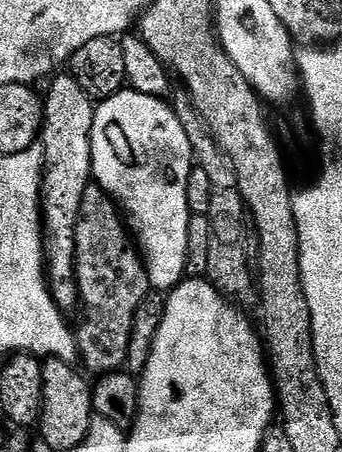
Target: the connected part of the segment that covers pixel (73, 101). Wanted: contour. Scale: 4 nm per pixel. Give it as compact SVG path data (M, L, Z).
M58 72L49 79L50 91L45 91L44 94L44 117L42 119L42 132L40 135L40 145L44 151L44 173L42 176L42 200L40 209L42 212L42 224L44 227L44 250L48 255L48 285L50 294L54 297L54 303L59 310L69 312L69 310L77 311L80 303L78 301L78 268L76 265L76 248L74 247L74 229L78 223L80 216L80 204L84 200L84 188L88 188L92 184L92 171L90 165L92 164L92 124L94 123L94 111L96 109L95 99L88 96L88 92L84 92L84 88L80 88L80 84L76 84L76 80L69 74L69 72Z

